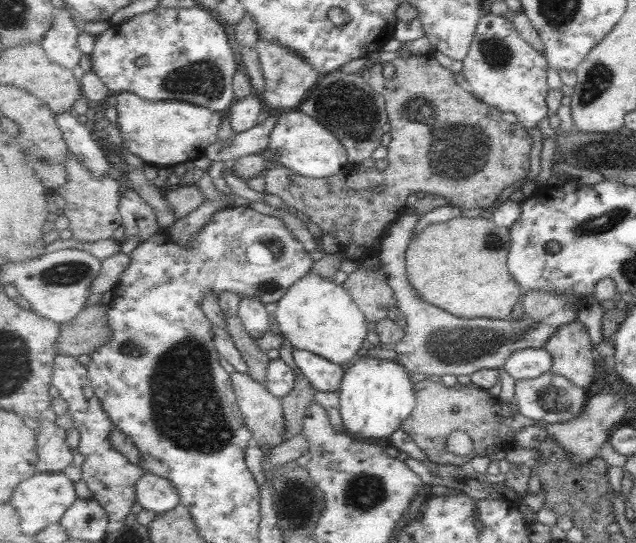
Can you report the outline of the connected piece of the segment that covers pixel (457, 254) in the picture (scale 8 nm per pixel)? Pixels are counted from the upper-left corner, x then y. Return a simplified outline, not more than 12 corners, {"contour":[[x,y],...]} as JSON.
{"contour":[[488,215],[429,225],[407,249],[424,301],[515,317],[511,231]]}

